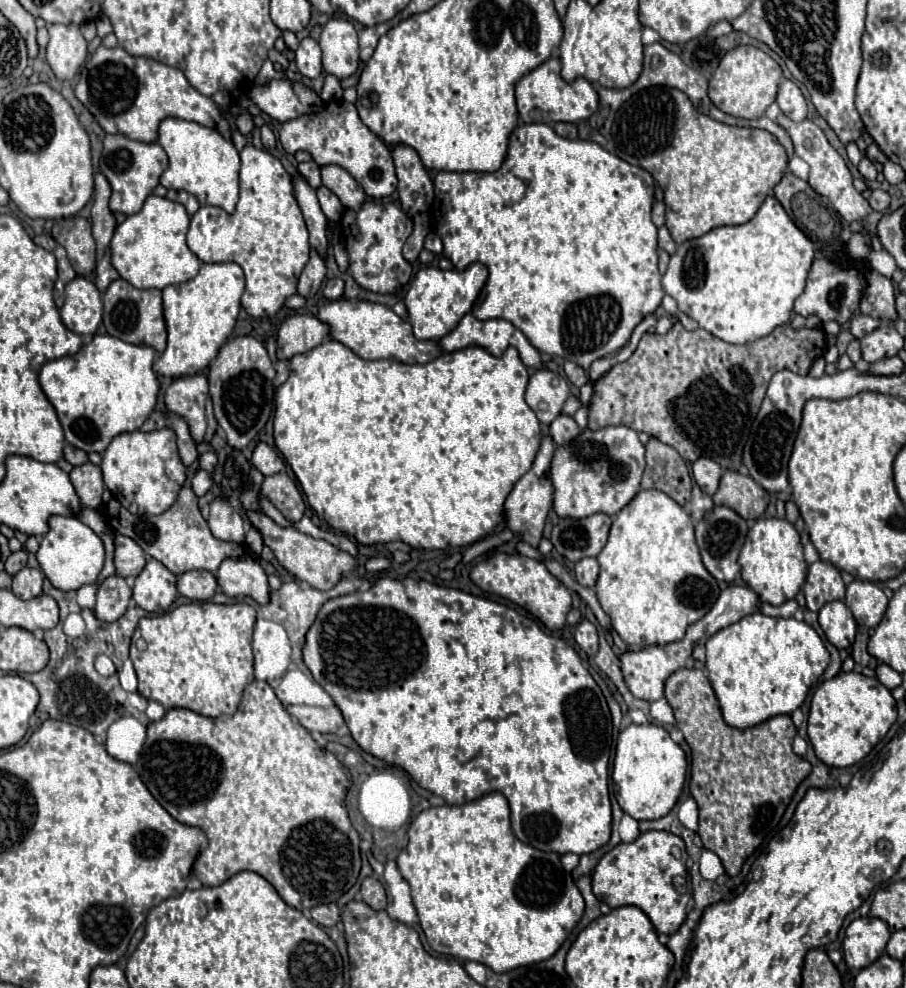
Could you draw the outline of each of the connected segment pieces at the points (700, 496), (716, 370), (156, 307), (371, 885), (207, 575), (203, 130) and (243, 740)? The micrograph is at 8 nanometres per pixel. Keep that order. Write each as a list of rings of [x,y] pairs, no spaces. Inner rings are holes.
[[[694,485],[692,489],[692,501],[690,501],[690,515],[694,519],[694,523],[698,523],[706,511],[710,511],[714,507],[712,497],[706,495],[698,485]]]
[[[678,321],[666,335],[644,333],[632,357],[616,363],[604,377],[594,383],[594,395],[588,405],[588,429],[606,425],[628,425],[634,431],[644,431],[662,443],[674,447],[682,459],[694,463],[698,457],[714,459],[722,469],[738,469],[742,465],[742,447],[754,415],[766,395],[768,381],[776,371],[790,369],[798,375],[808,375],[810,365],[826,353],[826,333],[822,329],[794,329],[790,325],[776,327],[770,335],[752,343],[732,345],[712,337],[704,329],[688,331]]]
[[[114,281],[104,299],[104,327],[108,335],[122,339],[132,345],[146,345],[162,353],[166,349],[166,325],[162,317],[162,291],[158,289],[136,289],[128,281]]]
[[[366,877],[360,887],[360,893],[362,901],[368,903],[372,909],[386,909],[386,891],[378,879]]]
[[[186,571],[178,575],[178,593],[192,601],[208,601],[216,591],[216,579],[210,571]]]
[[[168,117],[158,127],[158,143],[168,155],[168,169],[162,173],[160,183],[166,189],[188,191],[200,205],[216,205],[226,213],[234,213],[238,203],[238,171],[240,155],[232,141],[224,139],[216,129],[204,125]]]
[[[252,681],[246,689],[244,689],[244,697],[240,701],[238,711],[232,717],[222,717],[222,719],[210,719],[204,715],[198,715],[190,709],[170,709],[166,711],[166,715],[160,721],[154,721],[148,725],[148,737],[146,743],[142,747],[142,755],[140,761],[136,763],[136,773],[140,775],[140,779],[144,781],[144,785],[148,787],[148,791],[152,793],[152,797],[180,823],[186,825],[194,825],[200,827],[210,845],[206,851],[202,851],[198,855],[198,861],[192,867],[192,873],[206,885],[206,887],[216,887],[220,883],[224,883],[226,879],[230,879],[232,875],[240,873],[240,871],[254,871],[258,875],[262,875],[276,891],[278,895],[294,909],[310,909],[314,905],[320,903],[332,903],[338,901],[358,879],[360,873],[360,837],[354,831],[348,813],[346,813],[346,805],[344,805],[344,797],[350,785],[346,767],[324,747],[318,747],[318,743],[312,739],[312,735],[296,721],[292,721],[292,717],[286,713],[286,709],[282,707],[282,703],[278,701],[278,697],[274,695],[272,687],[266,681]]]

